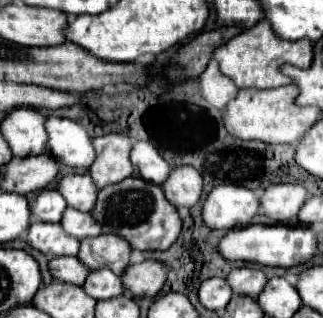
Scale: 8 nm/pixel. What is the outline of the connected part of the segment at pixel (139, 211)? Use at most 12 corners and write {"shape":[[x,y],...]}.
{"shape":[[128,177],[92,215],[140,251],[168,249],[182,219],[162,187]]}

